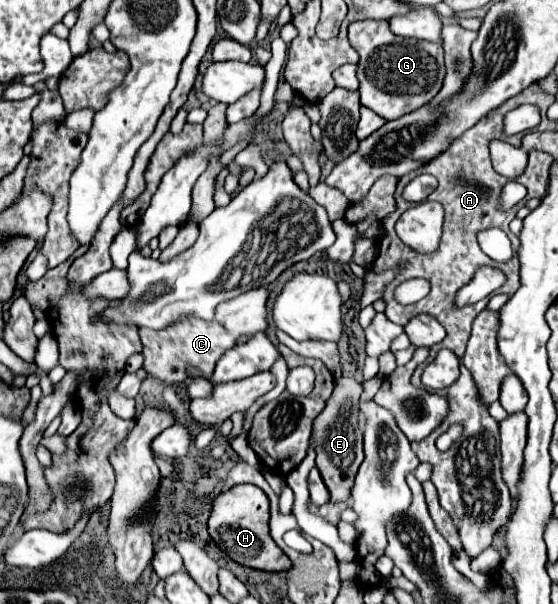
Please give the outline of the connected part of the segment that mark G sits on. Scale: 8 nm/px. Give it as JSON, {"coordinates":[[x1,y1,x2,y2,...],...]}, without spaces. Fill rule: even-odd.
{"coordinates":[[361,20,349,26,349,44,361,56,359,60,359,92,361,104,371,108,385,120,397,120,421,106,425,106,439,90,445,78,443,46,395,36,387,20]]}

